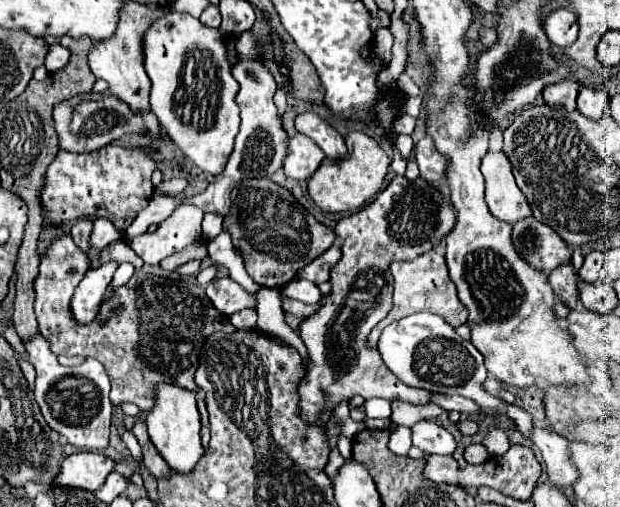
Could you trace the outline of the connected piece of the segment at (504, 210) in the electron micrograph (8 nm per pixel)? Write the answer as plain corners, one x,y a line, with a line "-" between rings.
488,152
480,166
486,178
486,204
492,216
514,224
532,214
526,196
518,188
512,164
504,152

